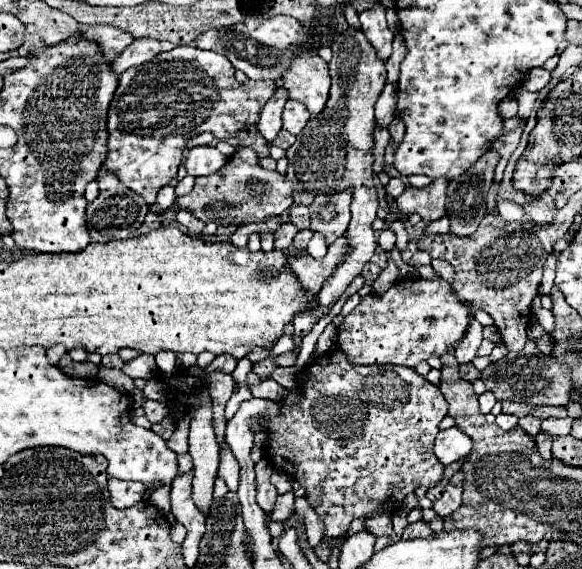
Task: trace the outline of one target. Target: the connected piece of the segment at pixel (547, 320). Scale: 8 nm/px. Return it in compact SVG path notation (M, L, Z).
M539 296L533 300L533 308L531 308L531 310L533 310L533 314L539 318L539 324L545 328L545 332L551 334L551 330L555 330L555 320L553 320L553 314L551 314L549 310L543 310Z

